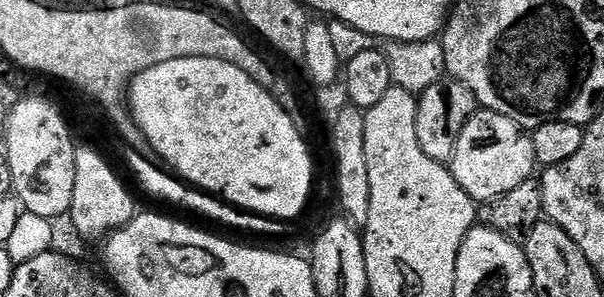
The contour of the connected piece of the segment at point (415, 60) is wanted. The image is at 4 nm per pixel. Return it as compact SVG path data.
M336 18L329 20L327 24L336 55L341 63L354 59L359 52L378 50L380 54L386 56L386 61L390 66L391 81L395 88L419 95L424 93L426 88L443 80L447 74L444 46L439 40L388 41L380 36L366 35L365 32L358 31L357 28L350 27Z

